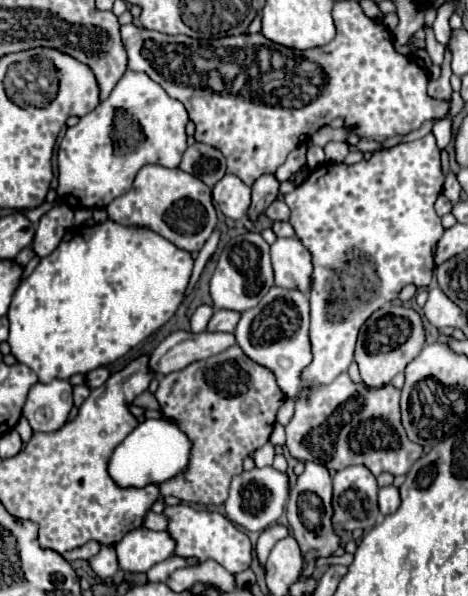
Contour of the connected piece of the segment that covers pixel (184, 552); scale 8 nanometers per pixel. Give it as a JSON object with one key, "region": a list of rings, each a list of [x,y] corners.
{"region":[[[175,504],[175,506],[165,506],[163,516],[169,520],[167,524],[167,534],[173,536],[175,540],[175,556],[181,558],[195,558],[197,564],[205,560],[215,560],[229,572],[243,572],[251,566],[253,562],[253,546],[251,540],[245,532],[241,532],[231,520],[221,516],[219,512],[209,512],[209,510],[193,510],[191,506]]]}

